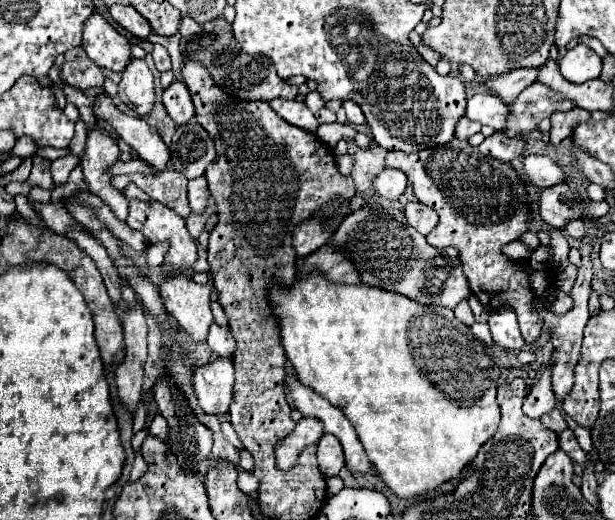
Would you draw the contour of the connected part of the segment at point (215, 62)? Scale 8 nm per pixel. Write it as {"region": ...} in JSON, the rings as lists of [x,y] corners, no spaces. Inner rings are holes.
{"region":[[[182,17],[180,35],[182,35],[180,39],[182,53],[194,61],[202,61],[204,67],[210,71],[212,79],[228,93],[234,93],[236,97],[248,101],[258,101],[258,99],[272,101],[276,97],[296,99],[298,87],[288,85],[284,79],[280,79],[276,67],[272,65],[272,61],[268,61],[268,57],[252,57],[244,53],[240,43],[234,39],[230,23],[224,17],[212,19],[208,23],[196,23],[192,21],[192,17]]]}

